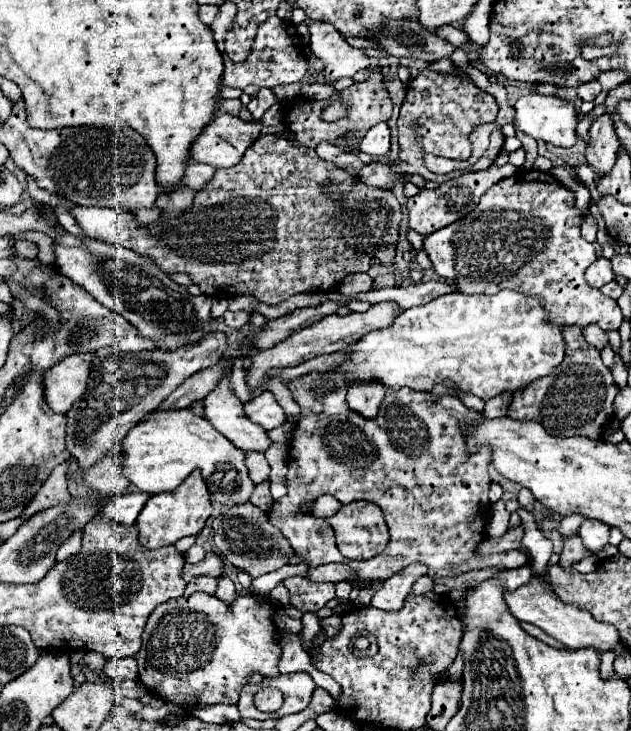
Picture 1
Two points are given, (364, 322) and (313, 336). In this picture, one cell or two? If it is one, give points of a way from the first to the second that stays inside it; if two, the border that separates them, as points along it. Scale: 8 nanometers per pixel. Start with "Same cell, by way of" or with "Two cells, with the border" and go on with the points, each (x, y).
Same cell, by way of (338, 331)

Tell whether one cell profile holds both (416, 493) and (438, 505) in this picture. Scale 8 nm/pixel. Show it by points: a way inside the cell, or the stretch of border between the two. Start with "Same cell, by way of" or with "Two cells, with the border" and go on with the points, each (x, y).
Same cell, by way of (425, 503)

